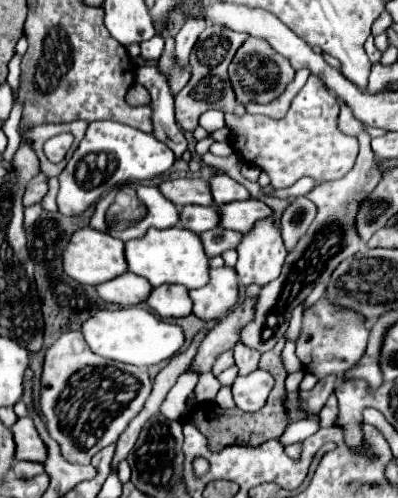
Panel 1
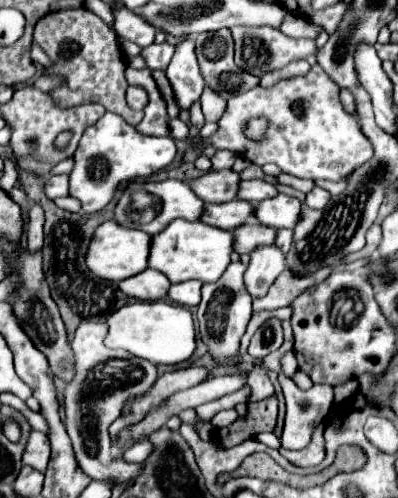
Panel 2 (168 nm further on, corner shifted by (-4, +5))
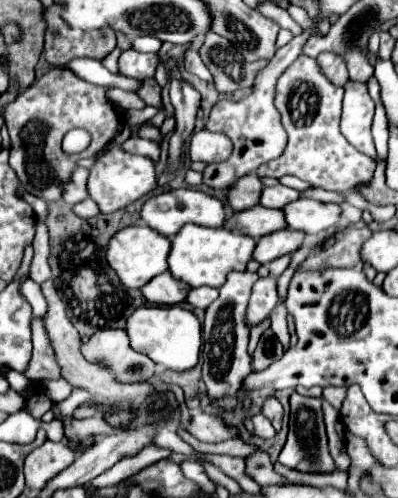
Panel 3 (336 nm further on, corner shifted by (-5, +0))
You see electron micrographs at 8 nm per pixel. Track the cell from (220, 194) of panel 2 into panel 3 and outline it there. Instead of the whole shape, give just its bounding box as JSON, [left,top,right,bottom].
[226,173,262,211]

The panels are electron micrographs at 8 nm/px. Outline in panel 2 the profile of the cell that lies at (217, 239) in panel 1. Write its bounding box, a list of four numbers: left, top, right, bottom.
[235,222,277,254]

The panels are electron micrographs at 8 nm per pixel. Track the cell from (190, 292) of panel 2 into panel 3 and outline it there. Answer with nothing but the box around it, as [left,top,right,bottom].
[186,287,216,309]

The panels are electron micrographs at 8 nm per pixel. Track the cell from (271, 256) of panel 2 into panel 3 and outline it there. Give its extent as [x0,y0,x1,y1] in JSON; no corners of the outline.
[246,275,278,327]

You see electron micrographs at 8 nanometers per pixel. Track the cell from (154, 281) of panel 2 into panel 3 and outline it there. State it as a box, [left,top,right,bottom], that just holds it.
[140,273,190,305]

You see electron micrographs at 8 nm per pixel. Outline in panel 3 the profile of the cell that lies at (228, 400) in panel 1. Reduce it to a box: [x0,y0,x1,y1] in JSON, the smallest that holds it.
[250,415,276,439]

